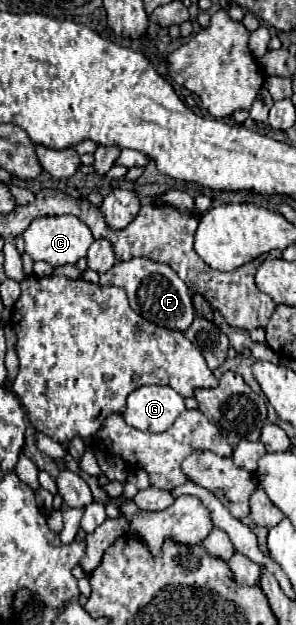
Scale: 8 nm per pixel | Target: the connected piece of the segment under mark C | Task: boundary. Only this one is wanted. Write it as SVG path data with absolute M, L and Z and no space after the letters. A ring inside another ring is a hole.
M42 216L36 218L26 230L24 230L24 242L26 242L26 254L36 262L44 260L48 264L62 266L62 264L76 264L80 258L86 256L90 244L94 242L90 228L78 220L76 216Z

